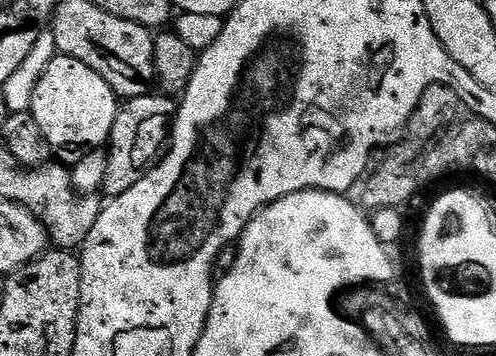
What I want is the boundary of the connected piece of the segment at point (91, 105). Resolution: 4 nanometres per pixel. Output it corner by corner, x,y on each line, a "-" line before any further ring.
57,54
35,86
31,111
50,149
101,150
113,135
118,107
118,96
95,70
73,57

